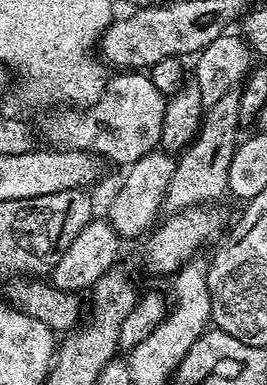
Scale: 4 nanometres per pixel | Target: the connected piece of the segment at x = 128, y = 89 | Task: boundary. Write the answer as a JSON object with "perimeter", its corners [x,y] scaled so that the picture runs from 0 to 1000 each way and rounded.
{"perimeter":[[[442,184],[333,273],[232,278],[191,291],[202,296],[161,319],[157,345],[191,379],[296,387],[348,397],[386,421],[431,418],[453,434],[479,434],[596,384],[625,255],[625,244],[584,236],[584,216],[543,187]]]}

